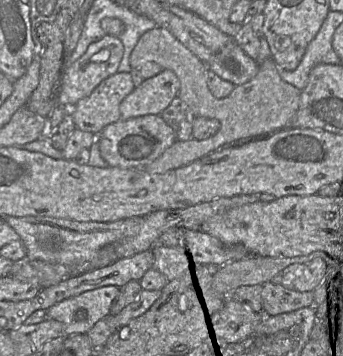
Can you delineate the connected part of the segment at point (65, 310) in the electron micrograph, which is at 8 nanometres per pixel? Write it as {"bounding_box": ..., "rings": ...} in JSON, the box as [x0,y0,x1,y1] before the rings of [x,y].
{"bounding_box":[46,286,120,336],"rings":[[[104,286],[65,299],[46,310],[46,319],[61,322],[66,336],[86,334],[96,322],[110,314],[111,305],[117,297],[119,289],[120,287],[117,286]]]}

